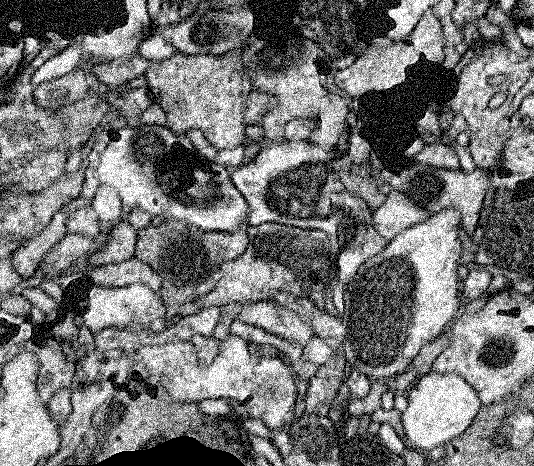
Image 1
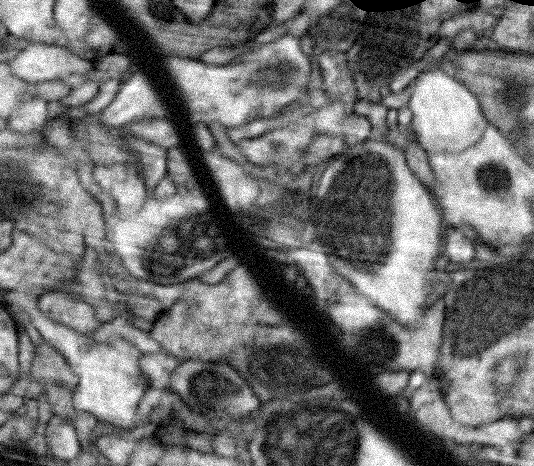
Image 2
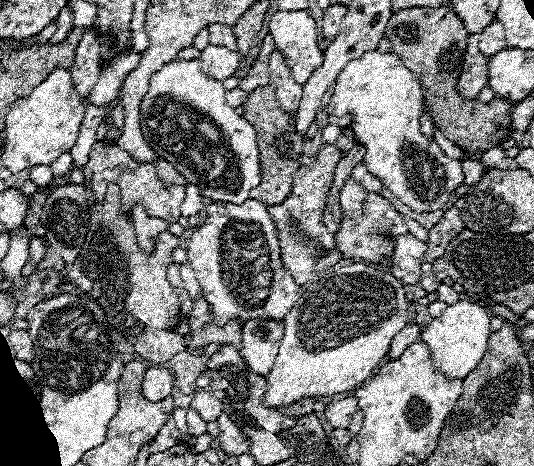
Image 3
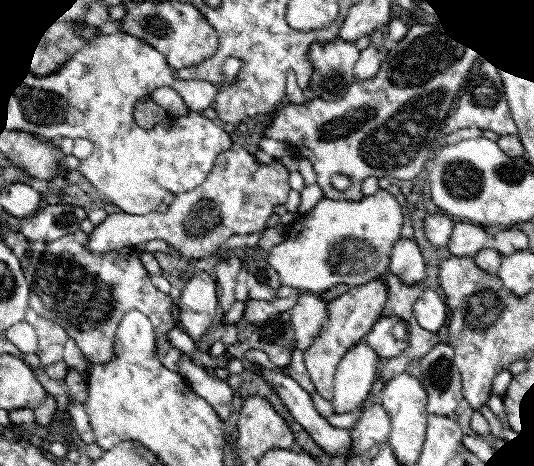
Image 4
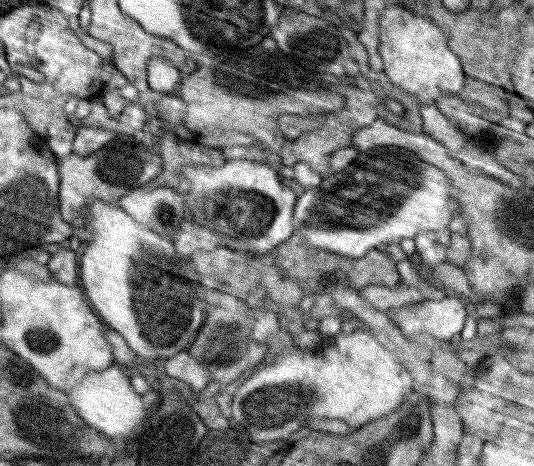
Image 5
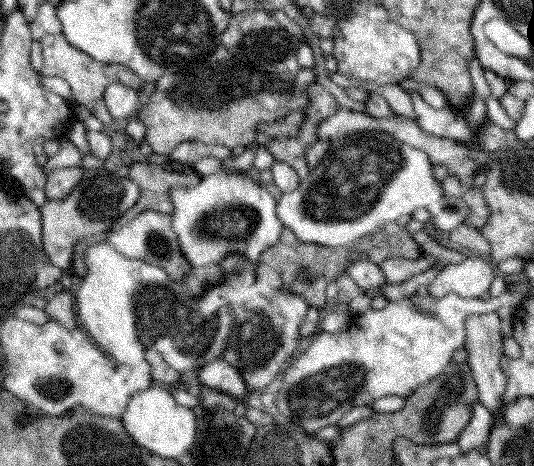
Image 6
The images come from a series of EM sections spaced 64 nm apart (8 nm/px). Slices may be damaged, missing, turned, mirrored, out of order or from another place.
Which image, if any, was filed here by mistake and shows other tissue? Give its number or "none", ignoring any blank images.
4

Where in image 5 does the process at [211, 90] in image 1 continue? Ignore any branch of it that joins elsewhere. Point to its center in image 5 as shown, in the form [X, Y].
[316, 148]

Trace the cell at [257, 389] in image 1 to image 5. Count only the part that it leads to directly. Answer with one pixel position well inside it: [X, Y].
[353, 378]

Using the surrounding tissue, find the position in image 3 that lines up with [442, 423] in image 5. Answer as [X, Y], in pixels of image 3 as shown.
[394, 4]

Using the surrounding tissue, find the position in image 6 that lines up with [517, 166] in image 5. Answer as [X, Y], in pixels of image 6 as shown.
[488, 130]

